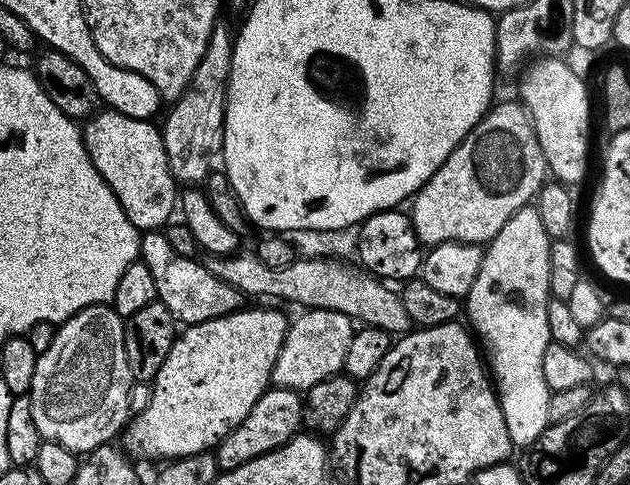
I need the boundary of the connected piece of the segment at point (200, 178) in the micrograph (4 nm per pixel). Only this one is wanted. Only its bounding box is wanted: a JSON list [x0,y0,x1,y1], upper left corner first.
[160,22,235,186]

